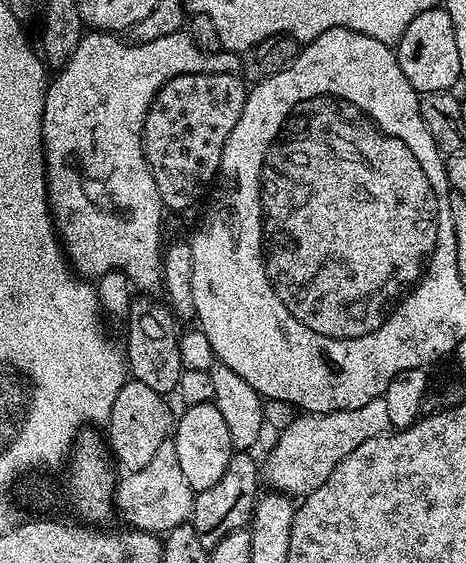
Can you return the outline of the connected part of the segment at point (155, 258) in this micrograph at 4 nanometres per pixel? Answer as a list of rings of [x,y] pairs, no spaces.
[[[90,30],[83,35],[82,41],[76,46],[72,58],[66,65],[57,69],[58,76],[49,81],[46,86],[44,98],[44,118],[42,119],[42,153],[46,155],[46,193],[50,199],[50,214],[54,217],[54,226],[60,237],[60,243],[65,251],[66,259],[73,271],[82,278],[99,278],[110,271],[122,271],[127,275],[130,283],[139,293],[154,294],[162,288],[162,199],[160,190],[156,190],[156,178],[152,178],[150,167],[146,161],[146,151],[142,145],[142,131],[146,115],[150,109],[150,103],[156,98],[156,94],[172,78],[189,72],[217,72],[220,64],[219,57],[213,52],[200,50],[198,46],[190,42],[189,31],[181,30],[168,37],[158,38],[147,44],[133,44],[117,35],[108,32]]]

